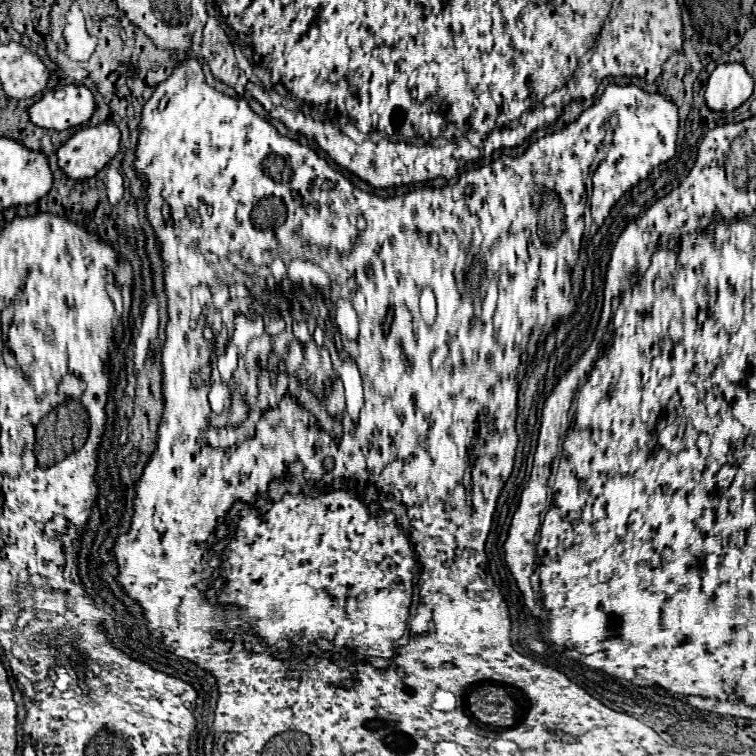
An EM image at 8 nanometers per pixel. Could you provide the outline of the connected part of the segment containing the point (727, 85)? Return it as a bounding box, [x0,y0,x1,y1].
[704,64,754,112]

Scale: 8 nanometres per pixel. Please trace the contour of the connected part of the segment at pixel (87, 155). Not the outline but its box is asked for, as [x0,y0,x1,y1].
[58,124,120,180]

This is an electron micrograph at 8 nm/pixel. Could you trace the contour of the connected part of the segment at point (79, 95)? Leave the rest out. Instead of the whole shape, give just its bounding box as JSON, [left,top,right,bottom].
[28,84,96,130]

